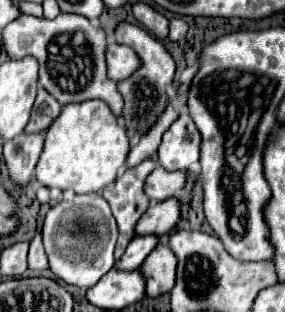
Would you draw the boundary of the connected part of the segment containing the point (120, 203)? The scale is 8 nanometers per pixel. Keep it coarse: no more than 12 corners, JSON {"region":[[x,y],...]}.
{"region":[[155,161],[125,169],[103,191],[119,225],[115,259],[135,237],[133,229],[151,205],[145,177]]}

